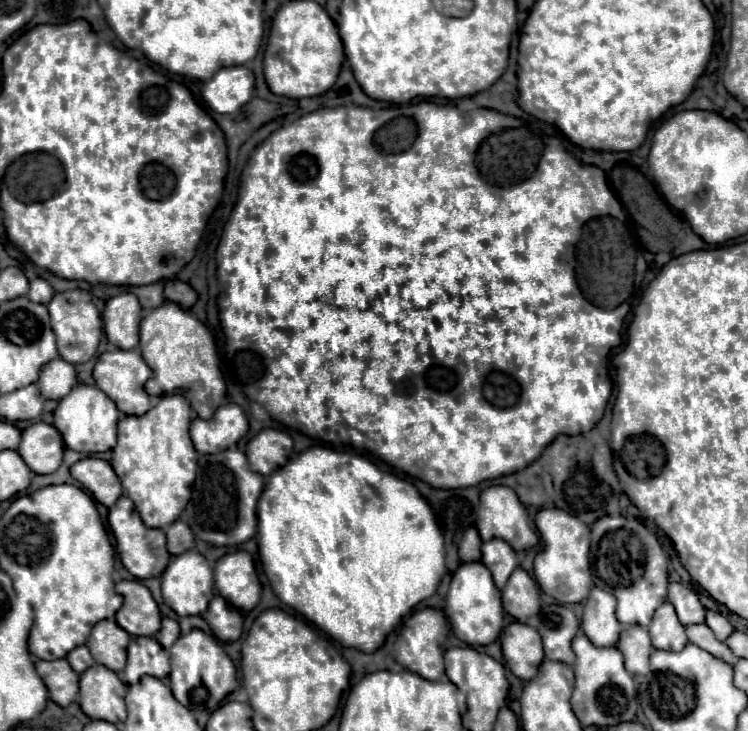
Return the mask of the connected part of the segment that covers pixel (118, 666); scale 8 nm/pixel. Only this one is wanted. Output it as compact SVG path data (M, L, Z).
M102 620L94 626L86 646L98 664L104 664L114 672L122 672L126 666L128 642L130 634L126 634L126 630L122 630L116 620Z

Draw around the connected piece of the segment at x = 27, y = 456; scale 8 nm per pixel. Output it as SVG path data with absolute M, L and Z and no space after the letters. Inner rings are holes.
M36 422L22 432L18 454L36 474L52 474L62 462L64 442L62 434L52 424Z

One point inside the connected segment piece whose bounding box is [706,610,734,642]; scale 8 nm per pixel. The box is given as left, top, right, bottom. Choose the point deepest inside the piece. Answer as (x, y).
(720, 626)

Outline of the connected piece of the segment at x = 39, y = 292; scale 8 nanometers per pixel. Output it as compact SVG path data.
M36 278L30 282L30 292L28 292L28 298L32 302L38 302L38 304L48 304L50 298L54 296L54 290L52 286L44 280L44 278Z

